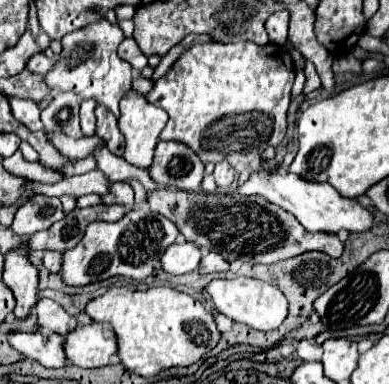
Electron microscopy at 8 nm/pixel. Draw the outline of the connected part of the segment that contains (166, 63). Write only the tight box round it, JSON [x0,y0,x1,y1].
[151,35,194,81]

